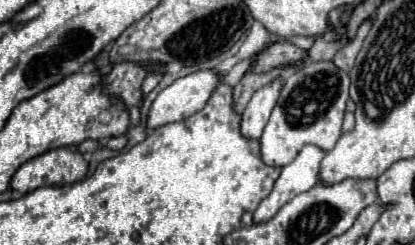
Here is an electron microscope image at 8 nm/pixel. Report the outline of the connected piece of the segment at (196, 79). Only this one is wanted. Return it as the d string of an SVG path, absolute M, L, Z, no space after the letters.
M200 70L178 78L174 84L164 88L150 106L148 130L160 128L170 122L180 122L204 108L218 84L218 74L212 70Z

